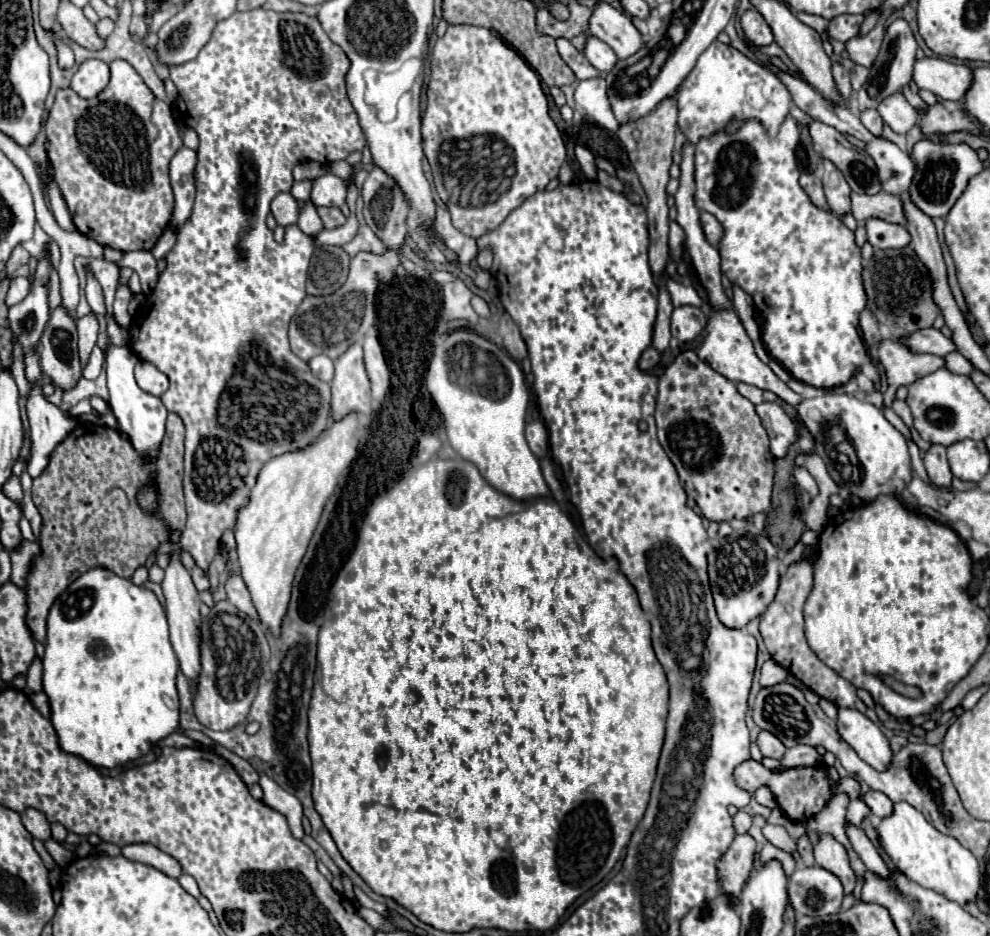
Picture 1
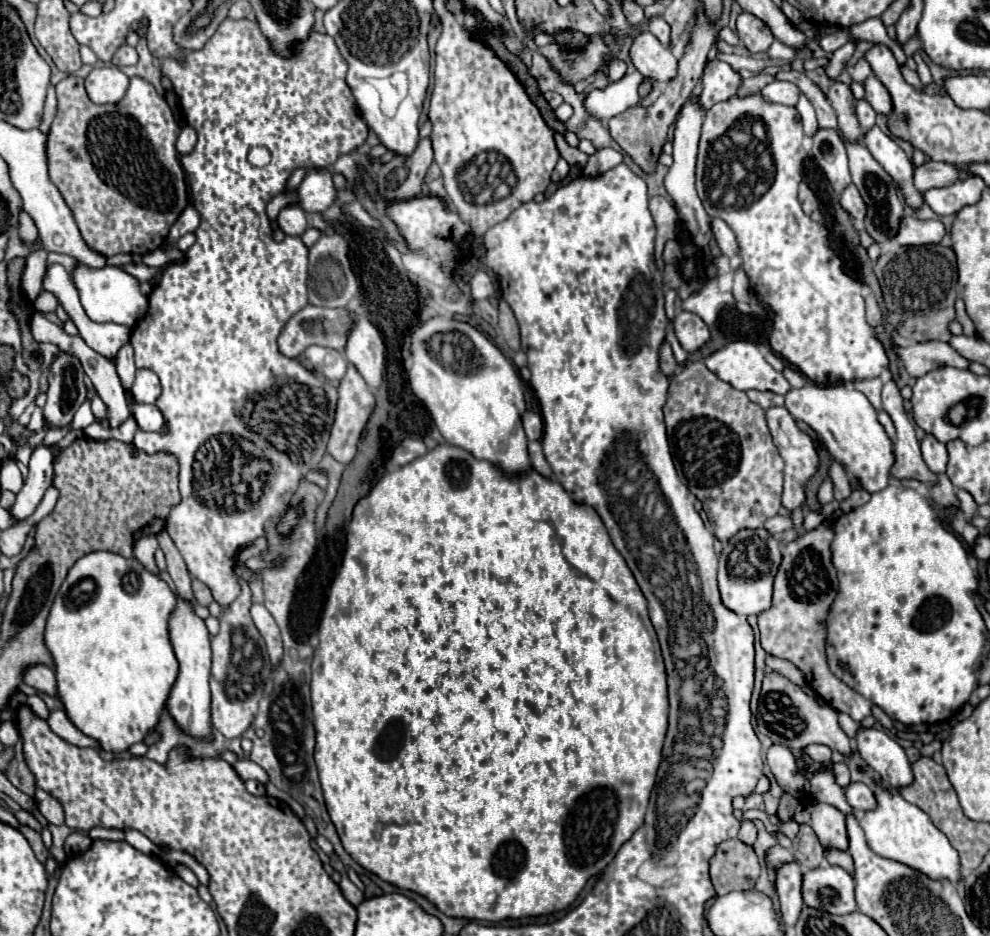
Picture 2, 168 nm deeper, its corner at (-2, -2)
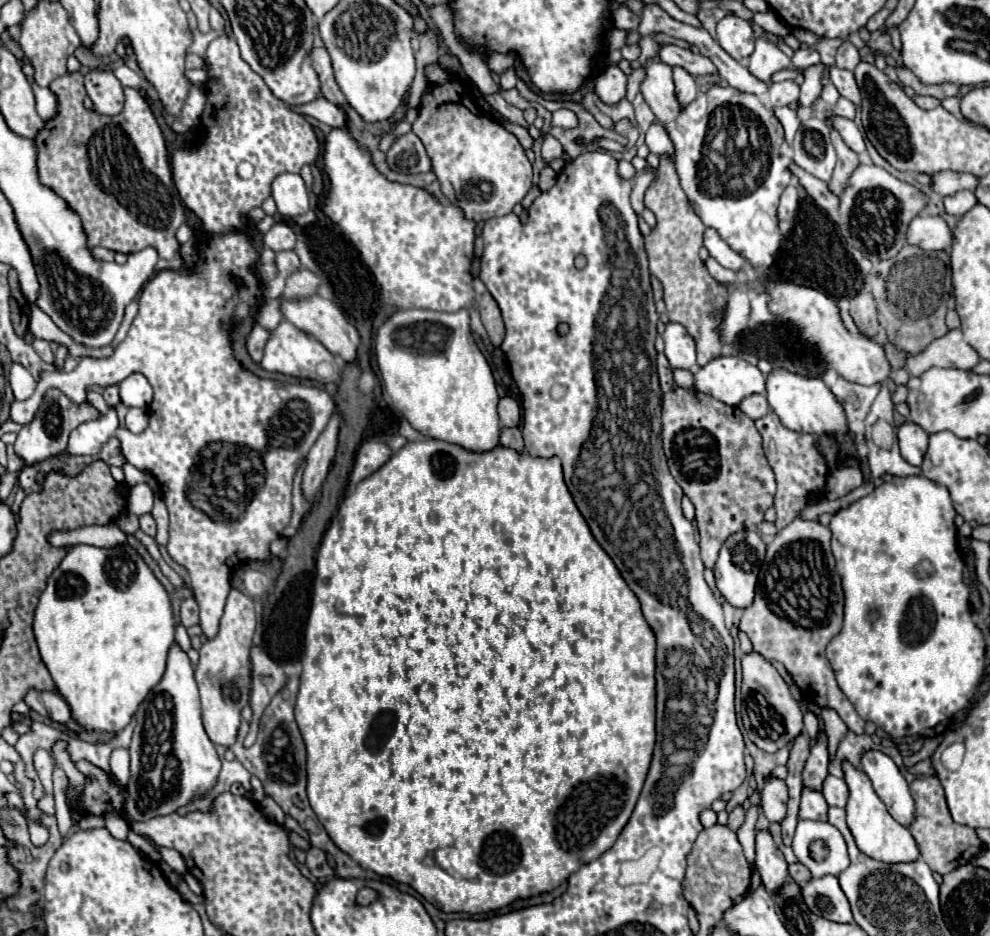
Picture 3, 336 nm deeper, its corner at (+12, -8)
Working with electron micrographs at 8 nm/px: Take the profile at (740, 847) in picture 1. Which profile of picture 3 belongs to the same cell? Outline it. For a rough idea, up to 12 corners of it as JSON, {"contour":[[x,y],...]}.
{"contour":[[736,805],[730,811],[728,827],[738,831],[744,823],[744,807]]}

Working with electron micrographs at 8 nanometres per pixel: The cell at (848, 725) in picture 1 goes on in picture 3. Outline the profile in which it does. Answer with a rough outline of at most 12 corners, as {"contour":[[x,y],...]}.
{"contour":[[880,751],[862,757],[876,795],[900,825],[916,807],[894,761]]}

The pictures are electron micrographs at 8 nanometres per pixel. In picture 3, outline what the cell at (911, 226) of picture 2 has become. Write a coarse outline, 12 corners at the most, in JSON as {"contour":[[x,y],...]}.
{"contour":[[922,213],[908,227],[908,243],[948,251],[954,231],[942,217]]}

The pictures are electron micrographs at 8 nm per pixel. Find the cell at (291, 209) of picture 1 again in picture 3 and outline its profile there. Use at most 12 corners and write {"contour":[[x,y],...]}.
{"contour":[[274,223],[264,245],[274,253],[290,251],[296,235],[286,223]]}

